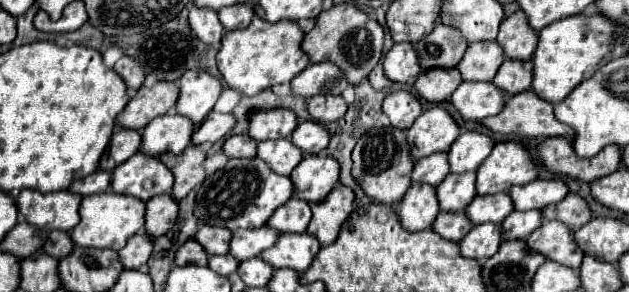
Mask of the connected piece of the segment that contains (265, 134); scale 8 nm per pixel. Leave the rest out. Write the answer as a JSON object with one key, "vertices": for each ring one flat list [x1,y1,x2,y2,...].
{"vertices":[[286,108,254,112,254,116,250,118,248,134,256,142,260,142,260,140,280,140,280,138,288,138,294,132,296,124,298,124,296,114,286,110]]}

